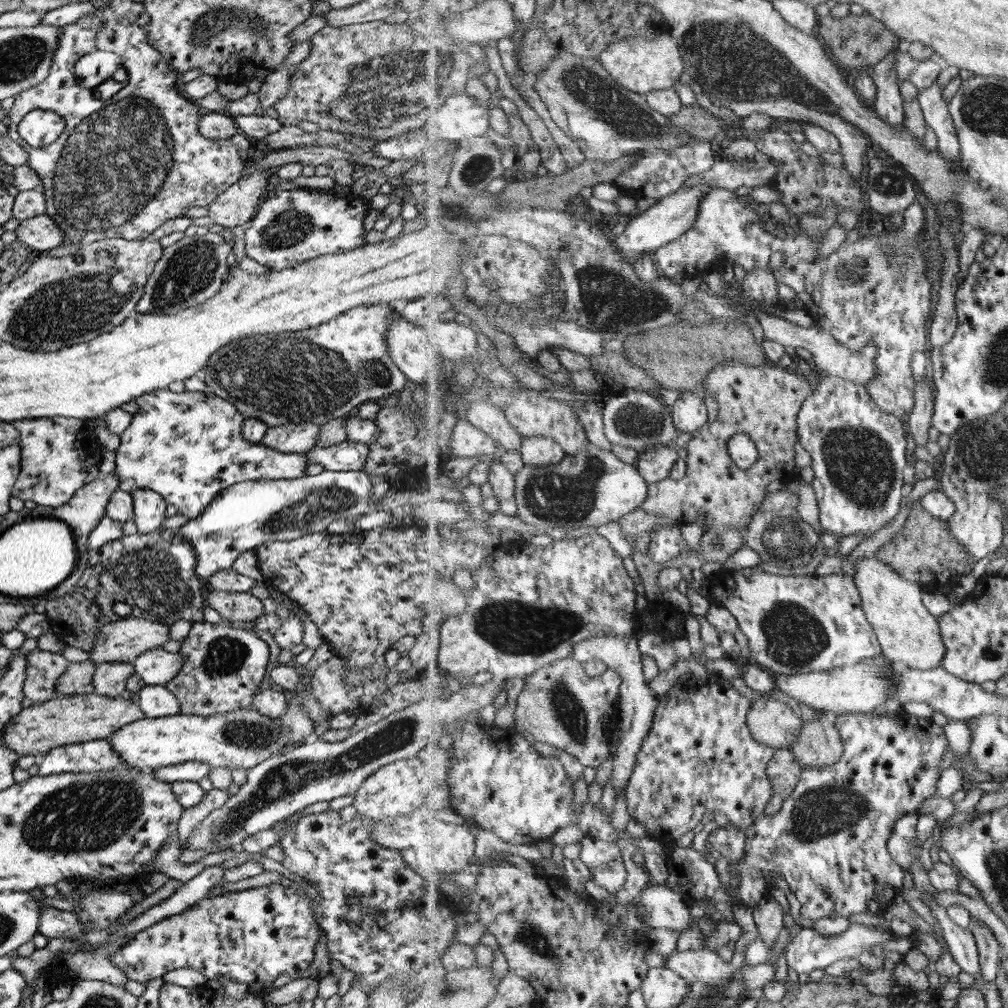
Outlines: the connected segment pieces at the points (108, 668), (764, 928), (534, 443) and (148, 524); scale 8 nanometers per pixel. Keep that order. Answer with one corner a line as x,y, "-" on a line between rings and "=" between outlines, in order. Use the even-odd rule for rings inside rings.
100,662
92,676
93,693
101,697
120,697
132,672
134,668
129,662
=
773,898
762,899
753,907
753,918
759,935
767,942
772,952
783,926
783,906
=
530,436
522,440
522,457
525,465
536,467
561,463
566,457
562,444
550,436
=
135,489
130,494
136,532
147,534
161,528
166,518
163,498
149,489

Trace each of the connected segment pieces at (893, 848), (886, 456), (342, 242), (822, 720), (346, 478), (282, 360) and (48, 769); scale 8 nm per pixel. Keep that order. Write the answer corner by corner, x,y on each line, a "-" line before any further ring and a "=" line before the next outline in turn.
918,813
906,814
901,821
897,821
893,835
888,843
891,856
905,871
916,861
912,853
917,843
917,818
=
826,376
805,400
797,414
797,438
812,457
812,486
825,531
843,537
862,532
867,537
885,528
899,514
901,498
906,492
903,472
907,466
907,441
910,438
903,424
899,416
885,412
873,400
865,385
838,376
=
276,187
267,190
264,197
255,210
254,216
244,227
243,242
246,259
255,260
257,264
266,267
271,271
283,271
283,269
293,268
313,257
336,254
360,248
366,236
362,228
362,220
369,213
371,207
363,197
355,196
350,189
332,188
307,189
300,187
=
824,715
807,720
792,752
803,769
815,770
839,764
845,748
835,719
=
321,471
317,475
303,475
299,478
292,478
292,479
279,479
279,480
254,480
254,481
241,481
228,486
225,490
219,492
207,506
203,507
203,510
191,520
186,521
182,526
180,526
177,531
180,532
180,536
182,538
186,538
188,543
193,547
196,561
194,566
194,573
198,578
202,581
209,578
213,573
216,573
219,569
229,569
233,560
237,558
238,554
241,552
245,552
245,550
255,549
261,543
271,542
272,540
295,540
300,536
305,534
317,533
324,531
326,526
333,522
333,520
343,519
347,516
353,516
357,514
365,514
365,513
372,513
375,508
376,503
369,503
371,502
371,497
369,495
369,490
371,490
371,483
369,482
369,478
367,477
366,473
361,471
=
399,304
359,305
313,328
233,340
209,356
200,377
208,390
230,402
245,418
262,420
268,427
285,423
320,426
335,418
346,418
363,403
380,402
393,392
401,394
402,388
410,389
406,376
389,359
385,345
386,326
399,313
=
105,739
79,741
51,748
39,757
37,775
77,774
79,772
109,772
109,770
133,769
121,761

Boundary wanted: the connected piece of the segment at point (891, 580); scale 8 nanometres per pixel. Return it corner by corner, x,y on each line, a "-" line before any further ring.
876,555
871,558
862,558
855,565
855,569
854,581
858,584
862,596
862,607
882,644
882,654
892,662
898,662
913,669
931,670
941,666
946,655
946,644
938,617
933,616
921,600
922,588
915,581
901,576
890,564
880,561

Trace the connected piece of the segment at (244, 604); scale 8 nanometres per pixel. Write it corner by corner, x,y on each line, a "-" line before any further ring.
204,586
203,597
225,620
247,622
263,614
261,601
250,592
225,592

